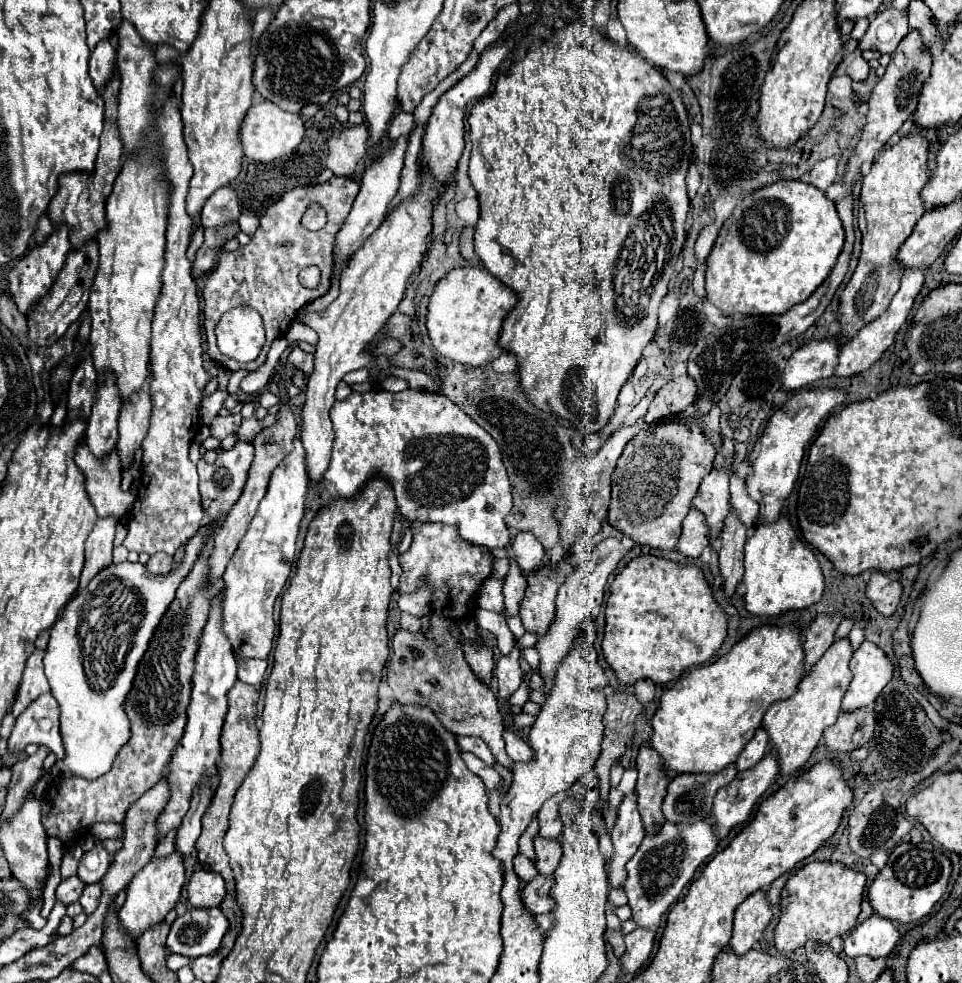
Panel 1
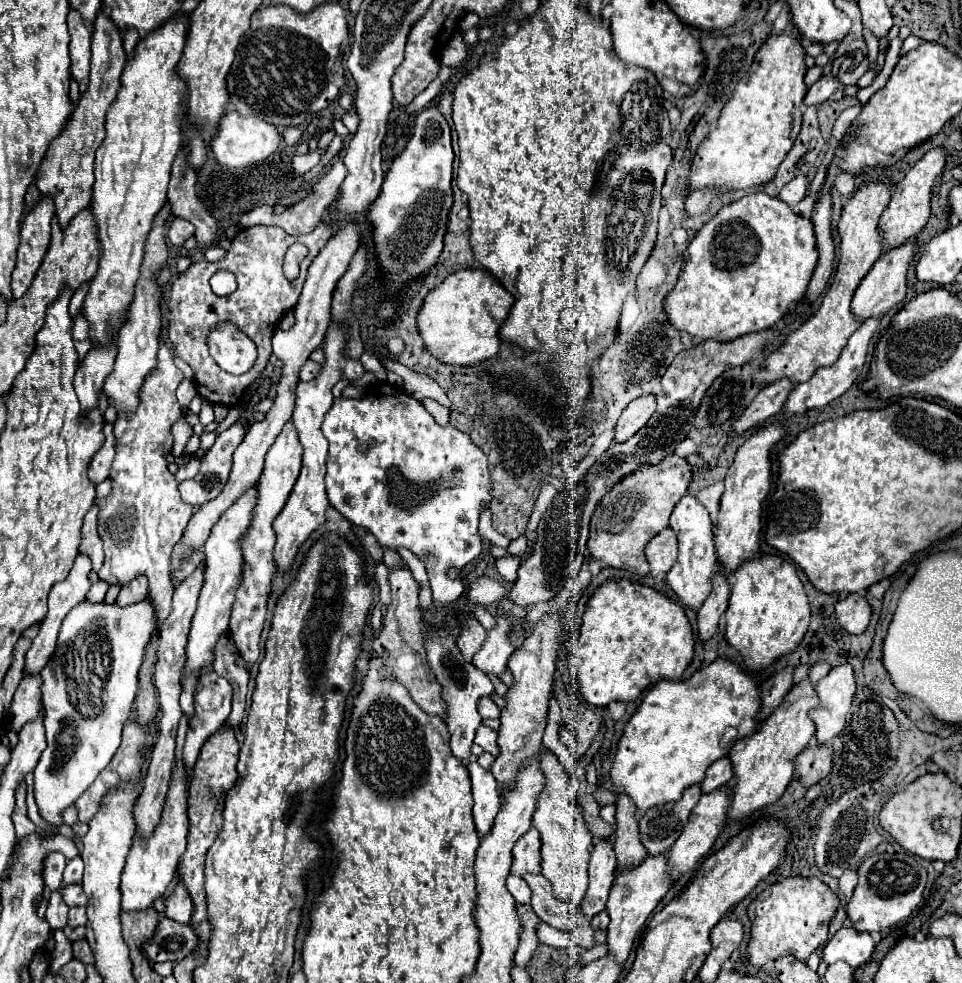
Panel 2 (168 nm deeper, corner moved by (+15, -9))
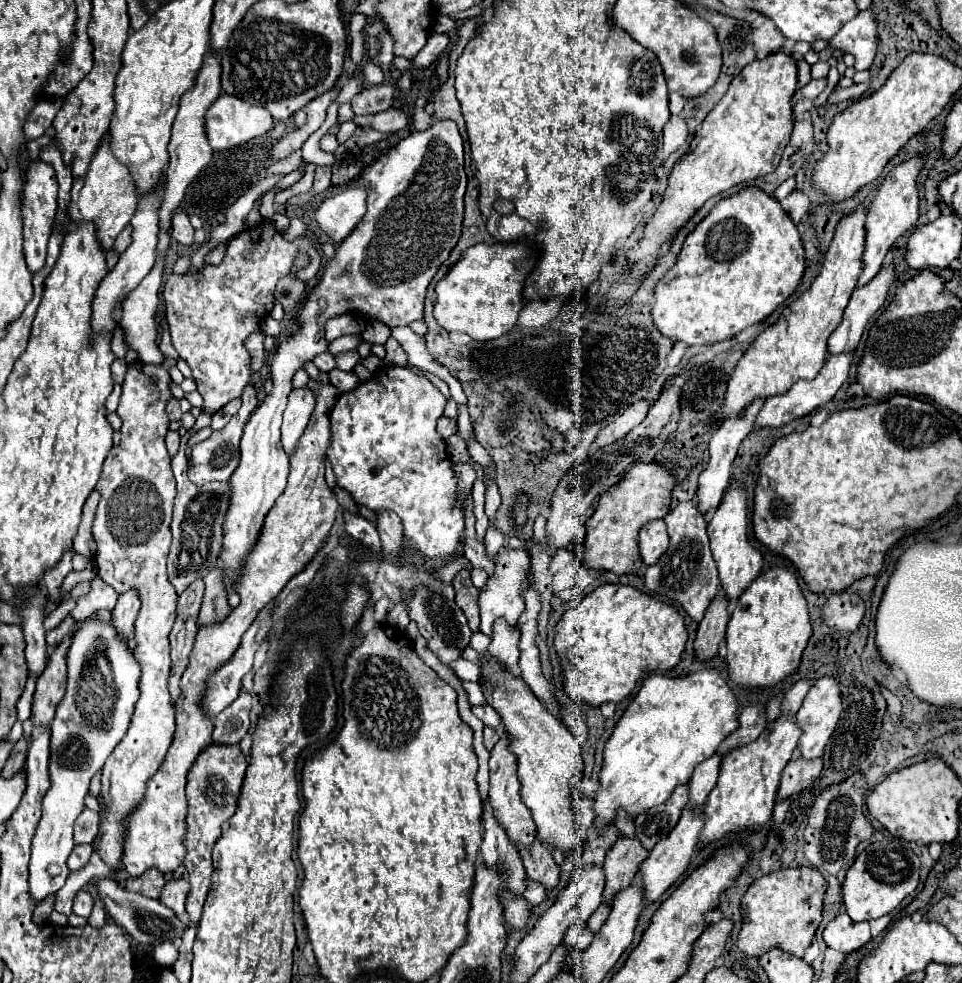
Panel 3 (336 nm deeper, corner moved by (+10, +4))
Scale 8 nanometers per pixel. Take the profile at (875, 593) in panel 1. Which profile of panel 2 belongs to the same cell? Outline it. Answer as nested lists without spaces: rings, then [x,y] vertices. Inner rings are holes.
[[[850,593],[836,603],[836,619],[838,619],[838,625],[848,633],[860,635],[868,627],[870,605],[862,595]]]

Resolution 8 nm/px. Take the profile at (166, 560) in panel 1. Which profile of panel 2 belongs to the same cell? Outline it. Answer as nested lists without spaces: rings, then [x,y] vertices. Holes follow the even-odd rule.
[[[138,577],[138,579],[132,579],[128,585],[124,585],[120,589],[120,595],[118,595],[116,603],[120,603],[120,607],[128,607],[132,603],[138,603],[146,595],[148,595],[148,579]]]

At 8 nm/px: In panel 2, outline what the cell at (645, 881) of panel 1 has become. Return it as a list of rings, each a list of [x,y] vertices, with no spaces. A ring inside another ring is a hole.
[[[666,855],[646,857],[638,867],[620,871],[616,875],[606,903],[606,911],[610,915],[606,945],[608,945],[608,955],[612,955],[618,963],[624,963],[628,959],[636,933],[642,929],[648,915],[654,911],[654,907],[660,903],[660,899],[668,893],[670,887],[672,887],[672,879],[666,873]]]

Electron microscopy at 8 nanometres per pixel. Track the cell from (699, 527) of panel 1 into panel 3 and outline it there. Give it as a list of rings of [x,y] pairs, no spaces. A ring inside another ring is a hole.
[[[653,520],[639,530],[639,550],[647,566],[655,564],[669,548],[669,534],[663,520]]]

